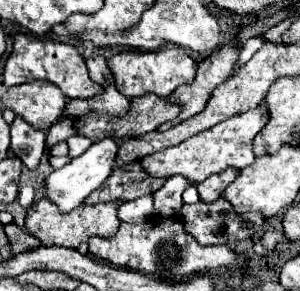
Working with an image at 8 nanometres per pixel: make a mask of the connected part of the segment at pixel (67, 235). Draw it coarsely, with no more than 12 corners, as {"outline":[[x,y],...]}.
{"outline":[[46,198],[24,226],[42,246],[78,248],[112,238],[118,206],[80,204],[60,214]]}

